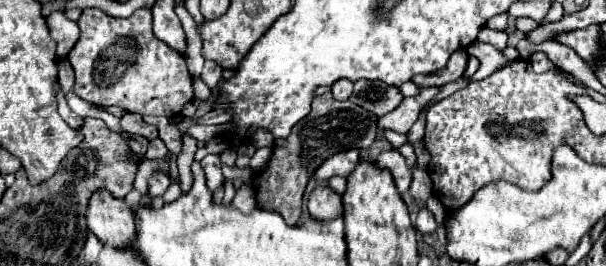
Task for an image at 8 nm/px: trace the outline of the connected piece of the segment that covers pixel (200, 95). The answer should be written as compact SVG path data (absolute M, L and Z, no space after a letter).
M200 78L193 80L193 92L194 96L200 100L208 100L212 97L212 91Z

